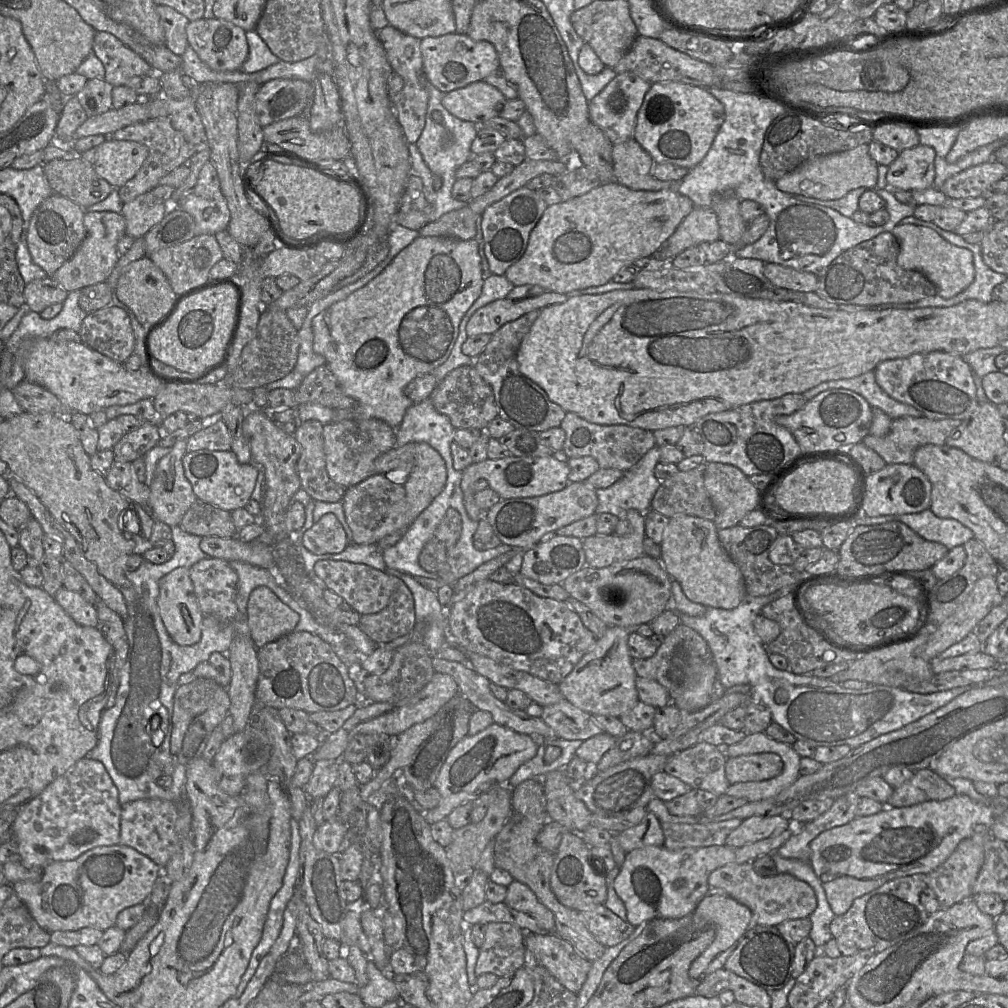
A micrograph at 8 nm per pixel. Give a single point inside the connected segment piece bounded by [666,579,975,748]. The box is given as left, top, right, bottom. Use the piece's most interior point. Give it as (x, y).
(817, 710)

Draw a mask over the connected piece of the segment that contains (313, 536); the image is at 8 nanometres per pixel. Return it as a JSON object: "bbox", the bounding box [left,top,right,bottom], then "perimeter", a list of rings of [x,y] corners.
{"bbox":[302,513,348,555],"perimeter":[[[328,513],[304,532],[302,544],[311,553],[322,555],[342,552],[348,546],[348,541],[337,517]]]}

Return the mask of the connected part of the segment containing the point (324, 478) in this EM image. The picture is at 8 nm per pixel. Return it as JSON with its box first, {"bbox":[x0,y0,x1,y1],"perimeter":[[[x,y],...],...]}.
{"bbox":[293,420,346,502],"perimeter":[[[317,420],[301,422],[293,436],[300,445],[297,471],[304,489],[314,501],[340,502],[346,488],[335,483],[326,470],[323,426]]]}

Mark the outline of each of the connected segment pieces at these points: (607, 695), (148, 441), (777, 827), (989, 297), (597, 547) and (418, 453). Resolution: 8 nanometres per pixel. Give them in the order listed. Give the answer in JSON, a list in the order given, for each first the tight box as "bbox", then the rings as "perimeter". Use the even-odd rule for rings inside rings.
[{"bbox":[558,626,639,717],"perimeter":[[[609,626],[604,636],[596,641],[593,648],[558,684],[566,700],[591,715],[621,717],[634,708],[639,698],[637,674],[628,651],[630,633],[628,628]]]},{"bbox":[113,422,163,462],"perimeter":[[[144,422],[137,429],[126,432],[113,446],[115,461],[133,462],[158,445],[163,431],[159,422]]]},{"bbox":[725,815,790,847],"perimeter":[[[789,815],[770,817],[752,816],[741,822],[726,838],[725,845],[742,847],[776,836],[790,827]]]},{"bbox":[896,246,1006,309],"perimeter":[[[981,246],[970,250],[973,254],[974,280],[962,292],[952,298],[942,298],[935,294],[917,302],[897,304],[896,309],[916,309],[925,307],[949,307],[965,300],[978,300],[988,303],[993,300],[993,289],[1006,280],[1005,274],[997,273],[990,269],[982,258]]]},{"bbox":[582,509,645,568],"perimeter":[[[629,509],[624,515],[632,527],[629,535],[595,534],[582,540],[586,566],[605,568],[619,562],[627,562],[643,556],[645,534],[645,513]]]},{"bbox":[374,442,447,551],"perimeter":[[[424,442],[408,443],[403,446],[395,446],[384,452],[374,461],[375,473],[387,474],[390,471],[402,470],[407,473],[404,484],[407,500],[407,512],[405,514],[405,527],[385,536],[378,543],[380,551],[395,545],[406,533],[406,529],[417,516],[439,495],[445,487],[447,480],[446,465],[437,450]]]}]

